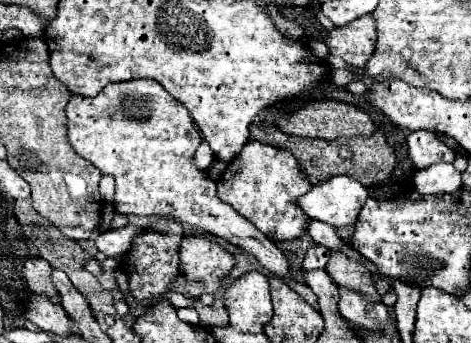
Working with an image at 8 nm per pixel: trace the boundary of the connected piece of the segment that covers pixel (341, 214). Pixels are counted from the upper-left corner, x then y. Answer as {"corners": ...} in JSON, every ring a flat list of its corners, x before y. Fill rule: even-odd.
{"corners":[[334,176,312,186,312,190,298,200,298,206,312,220,342,228,356,222,366,200,368,190,358,180,352,180,352,176]]}

